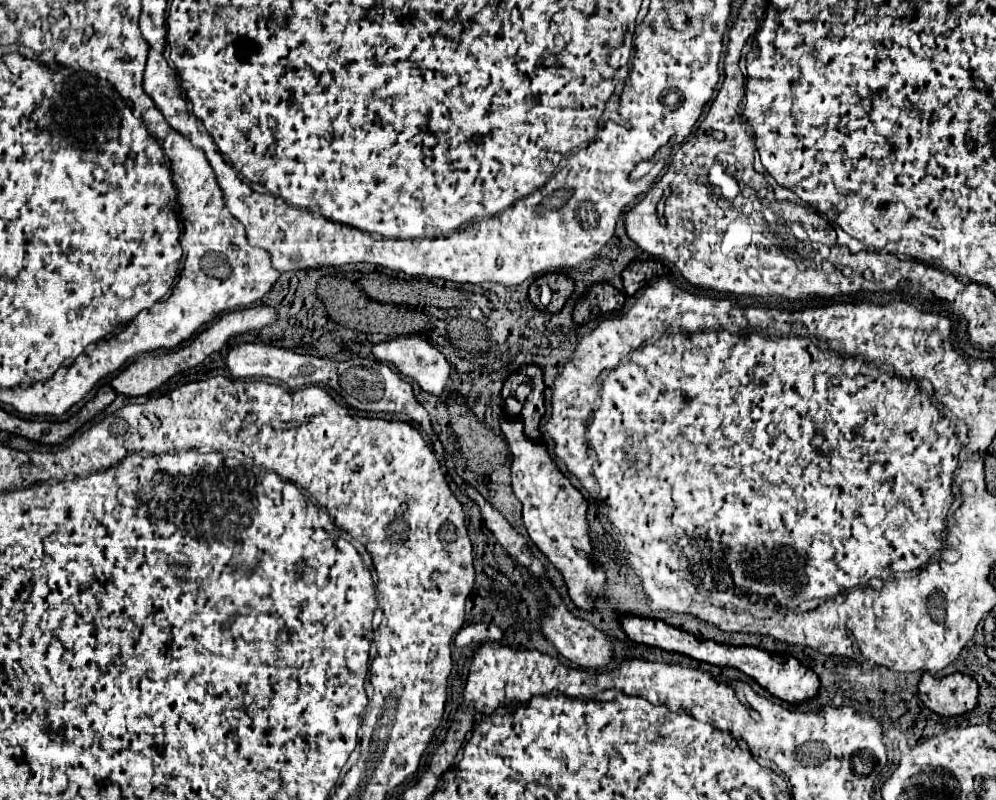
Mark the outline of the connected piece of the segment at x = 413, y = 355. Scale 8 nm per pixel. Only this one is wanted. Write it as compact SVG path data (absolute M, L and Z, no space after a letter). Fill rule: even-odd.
M412 336L412 338L398 338L398 340L388 340L388 342L380 342L372 346L372 354L380 360L386 362L390 366L394 366L400 374L412 378L414 382L418 382L418 386L424 392L430 392L434 396L444 396L450 388L450 372L452 366L446 362L446 358L434 348L430 346L424 338Z

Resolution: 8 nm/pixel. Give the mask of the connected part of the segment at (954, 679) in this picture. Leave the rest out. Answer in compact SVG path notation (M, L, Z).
M924 672L918 684L918 696L932 712L940 716L958 716L970 712L978 704L978 684L966 674L934 678Z

